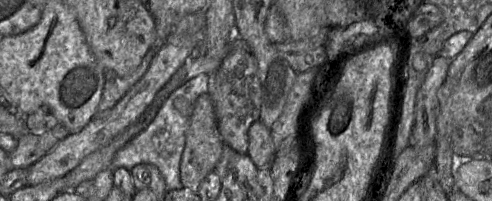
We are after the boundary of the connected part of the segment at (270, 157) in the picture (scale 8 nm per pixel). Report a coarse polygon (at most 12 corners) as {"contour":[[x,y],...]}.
{"contour":[[255,121],[248,131],[247,155],[268,168],[276,151],[271,129]]}

